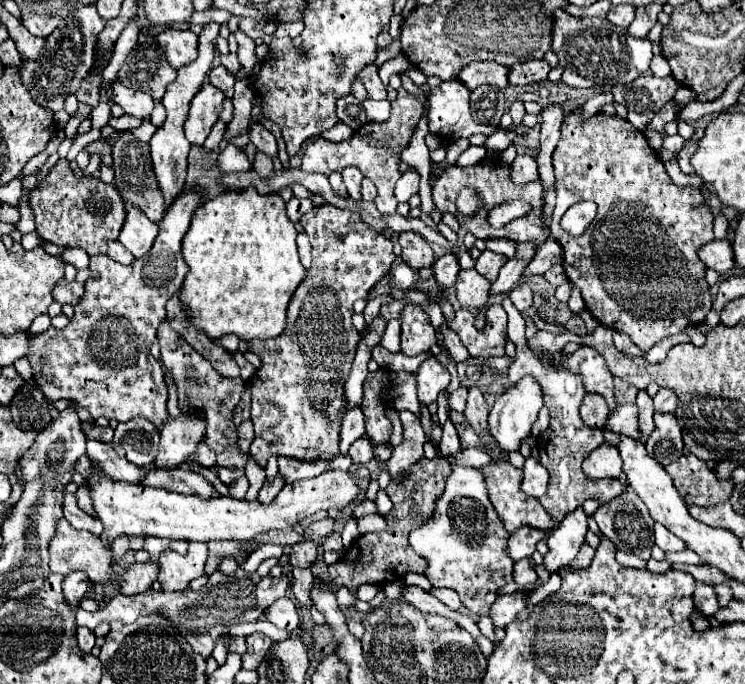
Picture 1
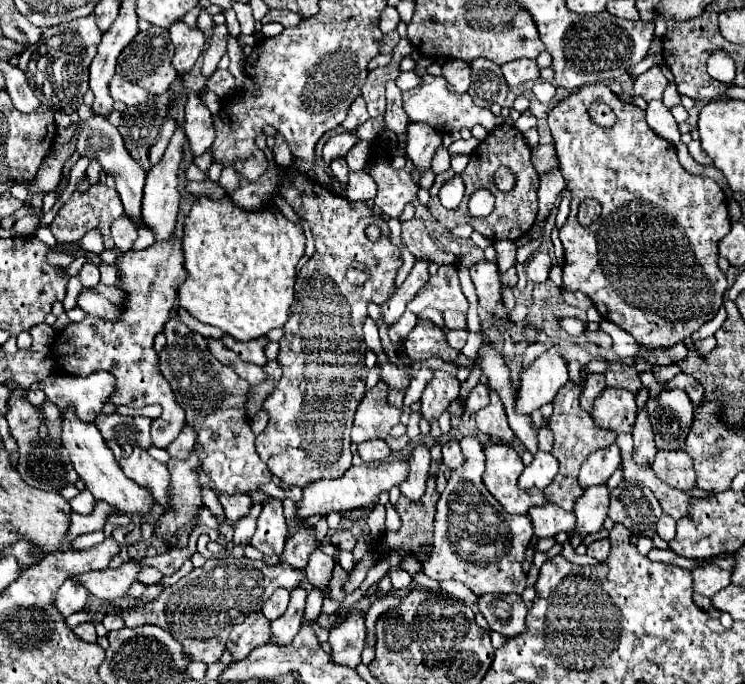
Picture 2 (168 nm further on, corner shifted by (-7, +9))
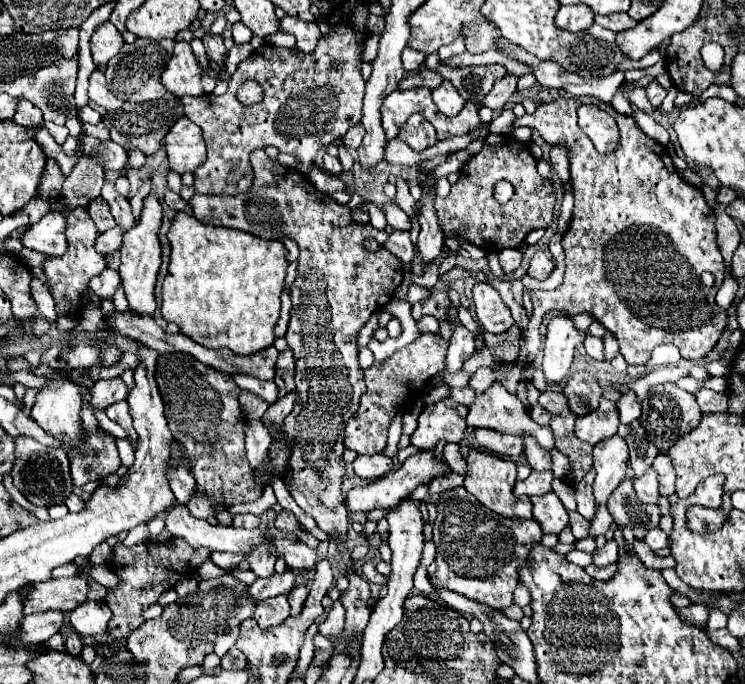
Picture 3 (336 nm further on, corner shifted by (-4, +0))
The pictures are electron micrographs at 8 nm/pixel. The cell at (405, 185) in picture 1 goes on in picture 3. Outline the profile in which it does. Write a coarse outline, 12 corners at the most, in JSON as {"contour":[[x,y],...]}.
{"contour":[[412,113],[398,139],[416,151],[438,141],[434,125]]}

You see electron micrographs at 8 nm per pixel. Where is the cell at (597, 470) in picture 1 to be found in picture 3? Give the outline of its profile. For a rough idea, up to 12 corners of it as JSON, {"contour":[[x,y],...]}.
{"contour":[[590,471],[576,487],[578,513],[592,521],[594,473]]}

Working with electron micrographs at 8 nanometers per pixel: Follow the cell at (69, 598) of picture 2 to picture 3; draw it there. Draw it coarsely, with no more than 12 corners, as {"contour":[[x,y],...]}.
{"contour":[[62,611],[22,617],[22,647],[48,641],[62,625]]}

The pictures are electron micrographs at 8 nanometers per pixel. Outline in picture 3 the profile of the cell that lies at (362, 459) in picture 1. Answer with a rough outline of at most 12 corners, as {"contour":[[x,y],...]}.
{"contour":[[382,453],[360,455],[352,463],[356,477],[376,481],[394,463]]}

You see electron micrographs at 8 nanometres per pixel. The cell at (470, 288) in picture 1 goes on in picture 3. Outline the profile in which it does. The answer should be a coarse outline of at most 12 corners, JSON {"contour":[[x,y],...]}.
{"contour":[[488,283],[474,285],[480,325],[504,333],[514,319],[498,291]]}

